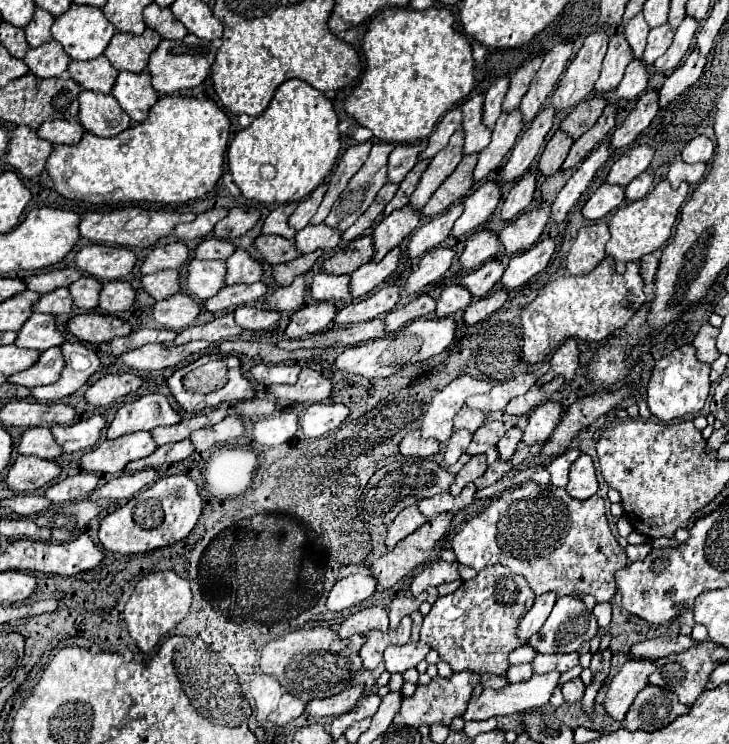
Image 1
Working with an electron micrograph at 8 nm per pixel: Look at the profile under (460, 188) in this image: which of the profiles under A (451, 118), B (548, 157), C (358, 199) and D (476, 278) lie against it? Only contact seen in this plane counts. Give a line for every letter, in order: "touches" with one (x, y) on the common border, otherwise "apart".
A: apart
B: apart
C: apart
D: apart

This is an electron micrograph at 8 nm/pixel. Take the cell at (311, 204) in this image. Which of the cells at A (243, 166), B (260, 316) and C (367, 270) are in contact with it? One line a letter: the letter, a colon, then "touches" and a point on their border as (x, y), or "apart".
A: touches (311, 192)
B: apart
C: apart

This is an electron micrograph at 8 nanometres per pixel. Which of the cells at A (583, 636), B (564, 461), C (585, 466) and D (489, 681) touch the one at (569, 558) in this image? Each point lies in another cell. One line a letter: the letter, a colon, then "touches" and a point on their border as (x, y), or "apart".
A: touches (570, 595)
B: touches (556, 485)
C: touches (575, 498)
D: apart

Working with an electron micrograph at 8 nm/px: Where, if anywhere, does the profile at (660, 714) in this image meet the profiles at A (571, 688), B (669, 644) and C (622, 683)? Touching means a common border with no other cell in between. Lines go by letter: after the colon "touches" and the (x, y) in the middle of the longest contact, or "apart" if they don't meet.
A: apart
B: apart
C: touches (632, 701)

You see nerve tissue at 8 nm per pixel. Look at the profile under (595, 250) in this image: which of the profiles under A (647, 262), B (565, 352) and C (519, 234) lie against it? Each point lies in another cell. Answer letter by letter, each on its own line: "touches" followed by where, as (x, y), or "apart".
A: apart
B: apart
C: apart

